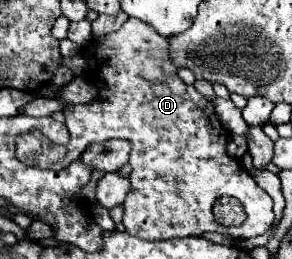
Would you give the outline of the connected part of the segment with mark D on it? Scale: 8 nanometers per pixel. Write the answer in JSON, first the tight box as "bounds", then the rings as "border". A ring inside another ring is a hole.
{"bounds":[16,19,274,241],"border":[[[128,19],[118,31],[108,33],[104,37],[92,37],[88,49],[84,47],[82,57],[88,59],[88,69],[92,77],[100,77],[96,83],[98,97],[90,103],[67,106],[64,111],[65,125],[70,134],[68,145],[50,145],[44,147],[44,139],[40,133],[24,133],[16,139],[16,157],[32,167],[40,169],[64,169],[92,145],[104,143],[108,139],[126,139],[132,143],[130,153],[130,191],[124,199],[124,227],[130,235],[150,241],[172,239],[172,237],[188,237],[188,235],[204,235],[208,231],[222,233],[232,239],[250,239],[256,235],[264,235],[274,225],[274,211],[270,195],[256,185],[246,169],[242,169],[238,159],[232,159],[226,151],[228,131],[222,127],[220,119],[216,119],[214,103],[198,93],[194,85],[186,85],[178,73],[174,63],[170,61],[168,39],[158,35],[148,23],[140,19]],[[232,195],[242,201],[246,211],[246,221],[238,227],[224,227],[214,221],[212,205],[218,197]]]}

